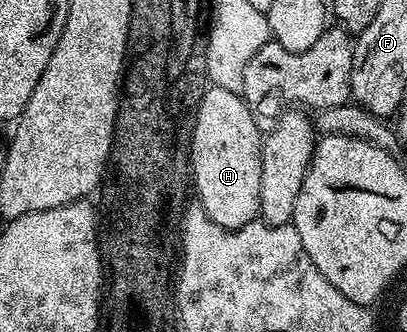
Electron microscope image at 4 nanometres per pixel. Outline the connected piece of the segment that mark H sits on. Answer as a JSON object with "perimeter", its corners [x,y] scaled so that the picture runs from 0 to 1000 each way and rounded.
{"perimeter":[[[523,277],[499,307],[486,361],[486,404],[479,413],[477,488],[486,530],[479,533],[484,593],[501,636],[553,690],[587,690],[636,651],[639,623],[639,479],[644,476],[646,392],[612,322],[600,322],[565,280]]]}

